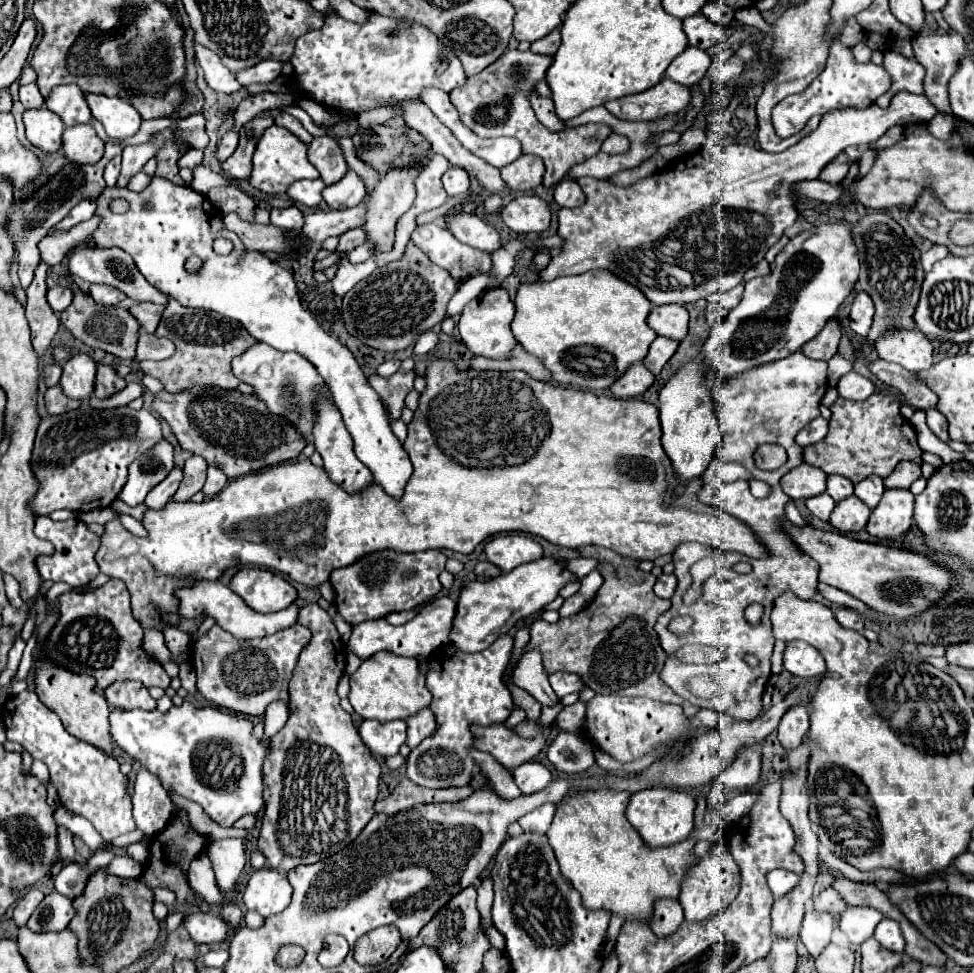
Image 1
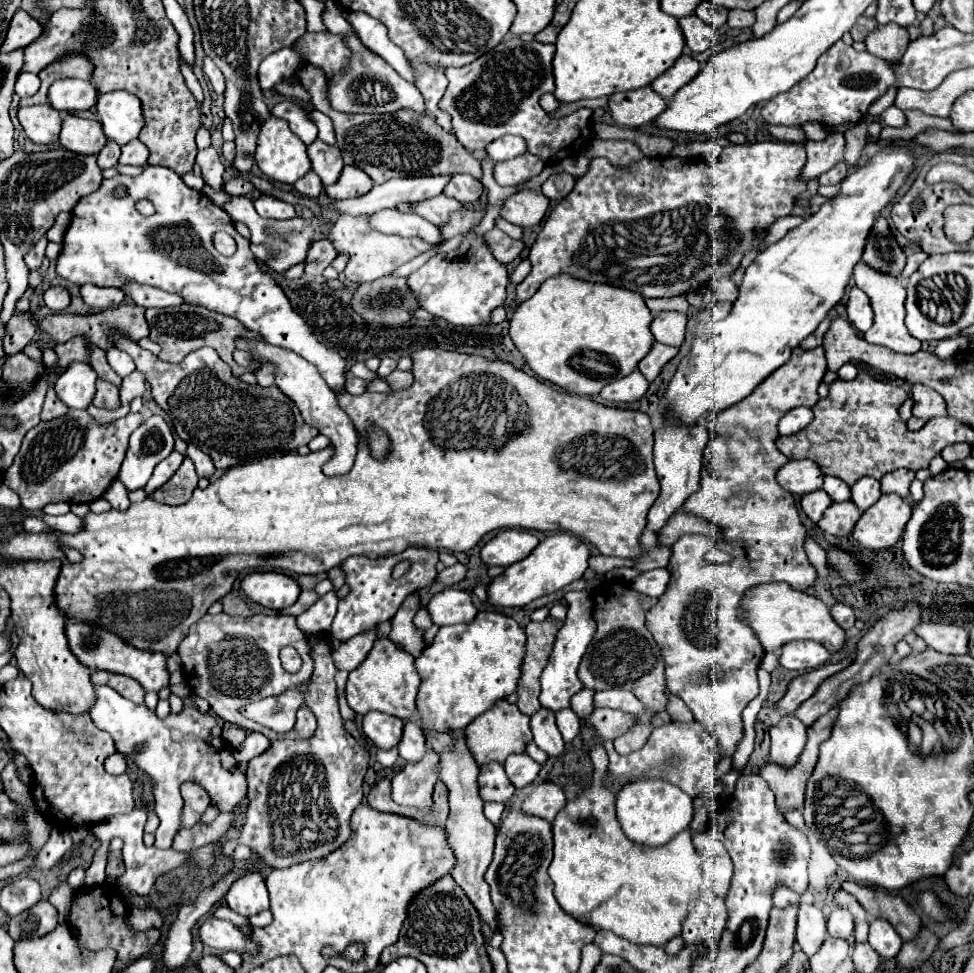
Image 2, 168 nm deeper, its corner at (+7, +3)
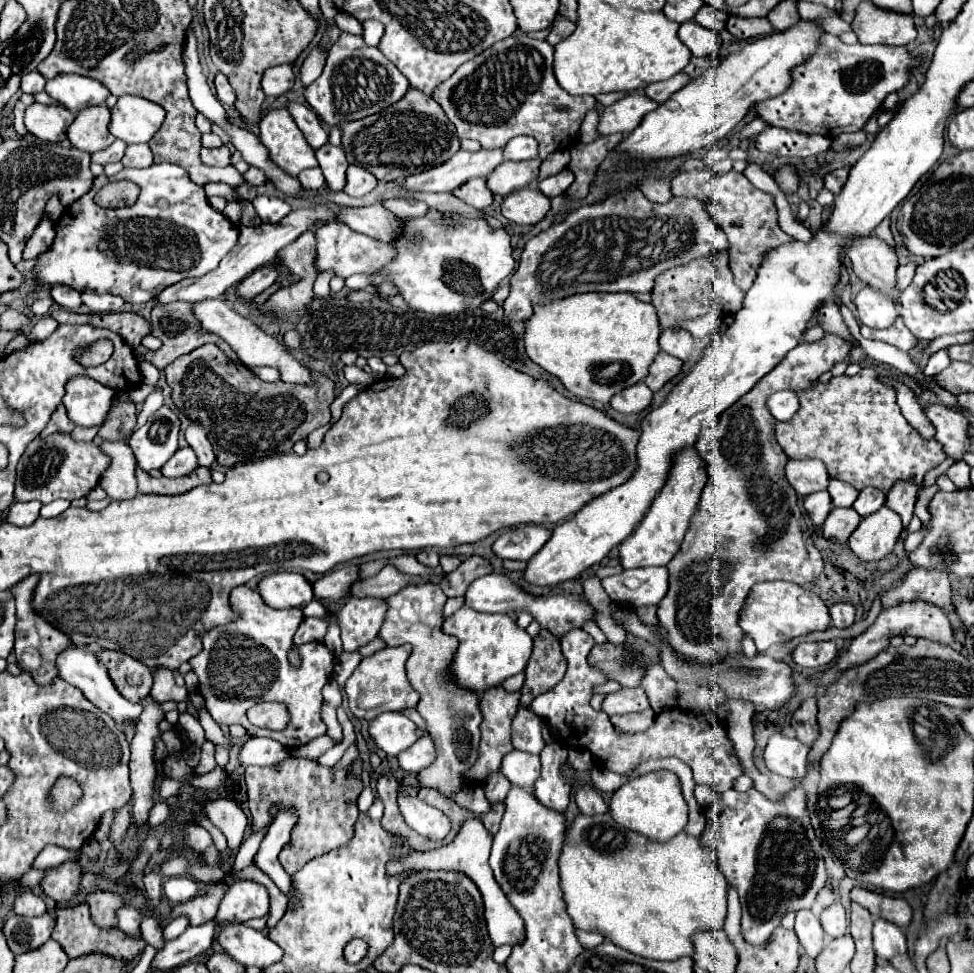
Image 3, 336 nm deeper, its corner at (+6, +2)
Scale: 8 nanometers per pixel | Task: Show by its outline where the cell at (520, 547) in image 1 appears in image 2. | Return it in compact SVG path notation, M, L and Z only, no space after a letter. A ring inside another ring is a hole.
M504 529L494 539L490 539L480 555L486 565L508 567L516 561L522 561L538 545L538 537L524 529Z

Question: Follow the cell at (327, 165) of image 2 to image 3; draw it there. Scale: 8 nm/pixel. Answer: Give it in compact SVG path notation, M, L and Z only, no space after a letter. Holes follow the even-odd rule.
M323 144L319 150L315 150L315 158L319 162L319 168L323 170L327 186L333 192L339 192L345 186L345 170L349 164L343 154L343 148Z

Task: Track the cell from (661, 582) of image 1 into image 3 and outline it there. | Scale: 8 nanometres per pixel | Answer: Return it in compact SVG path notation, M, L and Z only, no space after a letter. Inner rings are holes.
M633 568L623 570L617 576L603 578L601 584L611 600L625 602L629 606L659 604L667 594L667 568Z

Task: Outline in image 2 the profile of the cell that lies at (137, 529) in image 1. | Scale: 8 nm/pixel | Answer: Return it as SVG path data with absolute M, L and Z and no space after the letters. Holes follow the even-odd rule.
M120 479L112 481L110 487L108 487L108 491L104 491L102 497L104 497L114 509L120 509L120 511L128 509L128 505L130 505L130 501L128 501L128 489L122 485Z

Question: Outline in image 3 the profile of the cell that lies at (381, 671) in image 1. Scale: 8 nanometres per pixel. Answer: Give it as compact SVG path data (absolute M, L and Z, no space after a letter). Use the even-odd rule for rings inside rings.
M403 644L397 648L383 648L375 652L369 658L361 660L361 666L351 674L351 678L345 682L345 692L347 692L347 702L351 712L359 720L373 720L381 712L403 712L407 708L415 708L419 694L411 688L407 680L407 670L405 662L411 654L411 646Z

